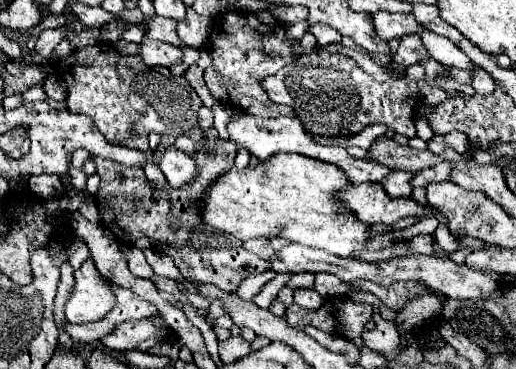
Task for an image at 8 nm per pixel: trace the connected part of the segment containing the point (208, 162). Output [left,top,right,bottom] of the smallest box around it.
[94,141,268,293]

